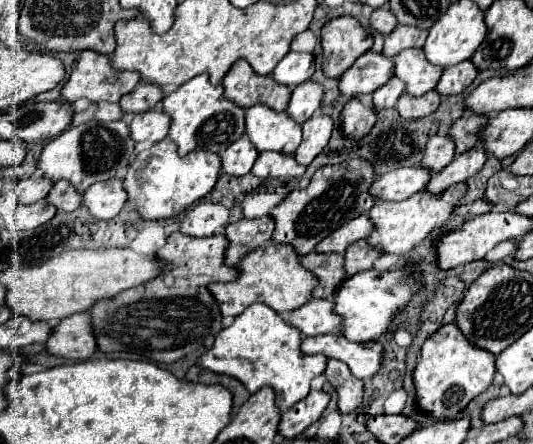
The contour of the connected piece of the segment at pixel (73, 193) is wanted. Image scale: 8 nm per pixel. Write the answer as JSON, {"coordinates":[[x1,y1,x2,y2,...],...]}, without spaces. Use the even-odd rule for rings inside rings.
{"coordinates":[[57,181,51,189,51,193,47,195,49,203,55,203,55,207,59,211,75,211,77,207,81,207,83,195,69,183,69,181]]}

